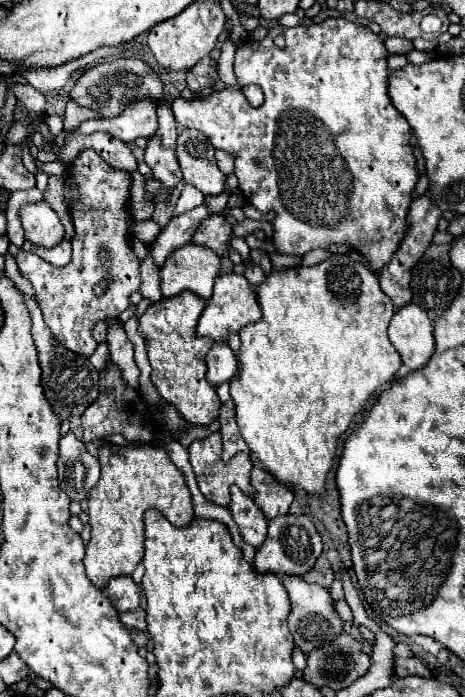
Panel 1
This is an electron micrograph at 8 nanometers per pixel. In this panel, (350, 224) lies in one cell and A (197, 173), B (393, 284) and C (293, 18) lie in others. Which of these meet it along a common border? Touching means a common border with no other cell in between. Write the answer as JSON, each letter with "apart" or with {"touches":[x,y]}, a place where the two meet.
{"A":{"touches":[202,134]},"B":{"touches":[400,239]},"C":{"touches":[287,27]}}

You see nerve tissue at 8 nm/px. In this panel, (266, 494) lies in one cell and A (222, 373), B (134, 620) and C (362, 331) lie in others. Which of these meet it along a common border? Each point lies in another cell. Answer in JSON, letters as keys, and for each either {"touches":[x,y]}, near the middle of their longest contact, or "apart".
{"A":"apart","B":"apart","C":{"touches":[274,476]}}

